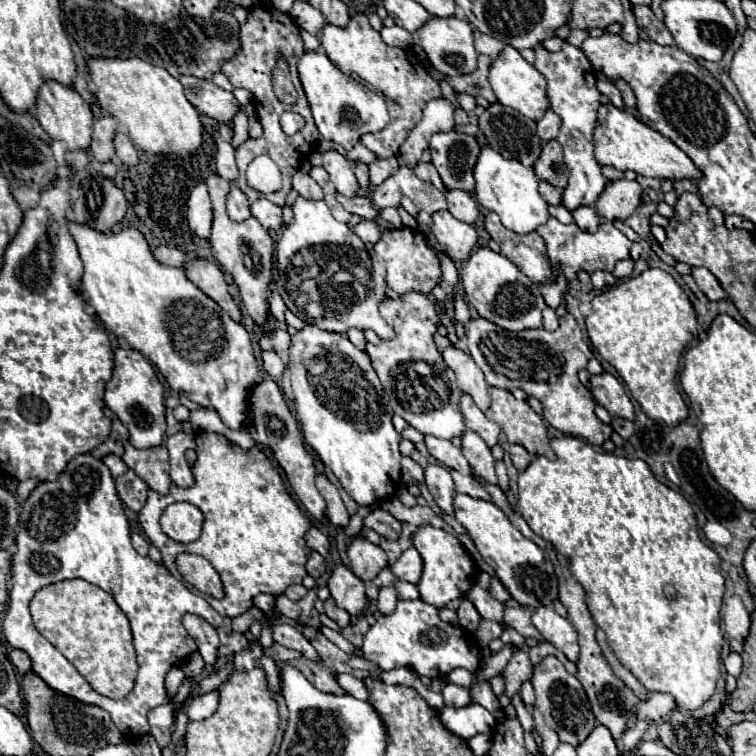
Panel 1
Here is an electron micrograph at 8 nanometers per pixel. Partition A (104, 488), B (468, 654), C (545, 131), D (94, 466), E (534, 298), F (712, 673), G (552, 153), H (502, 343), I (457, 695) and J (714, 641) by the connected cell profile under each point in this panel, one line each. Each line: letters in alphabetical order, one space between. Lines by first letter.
A D
B
C
E
F J
G
H
I

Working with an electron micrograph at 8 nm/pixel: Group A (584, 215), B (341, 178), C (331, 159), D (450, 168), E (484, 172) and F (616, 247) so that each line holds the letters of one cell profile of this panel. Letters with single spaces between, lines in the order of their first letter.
A
B C
D
E
F

